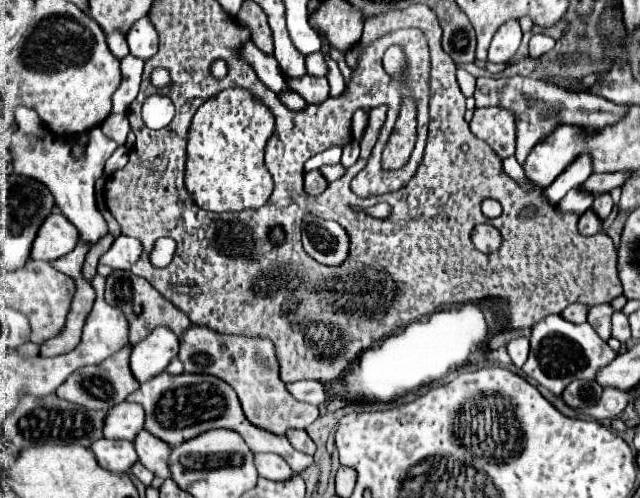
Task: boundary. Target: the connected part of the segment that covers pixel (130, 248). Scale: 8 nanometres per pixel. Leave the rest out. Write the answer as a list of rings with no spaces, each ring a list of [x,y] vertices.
[[[119,235],[109,251],[99,259],[99,263],[109,265],[113,269],[129,271],[131,265],[141,257],[141,243],[137,239],[131,239],[127,235]]]

